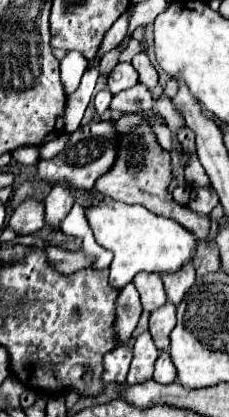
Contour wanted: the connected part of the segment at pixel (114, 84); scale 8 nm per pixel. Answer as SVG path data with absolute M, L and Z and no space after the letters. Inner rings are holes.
M118 63L108 77L108 89L112 95L116 95L128 87L134 87L136 83L138 83L138 73L130 63Z

